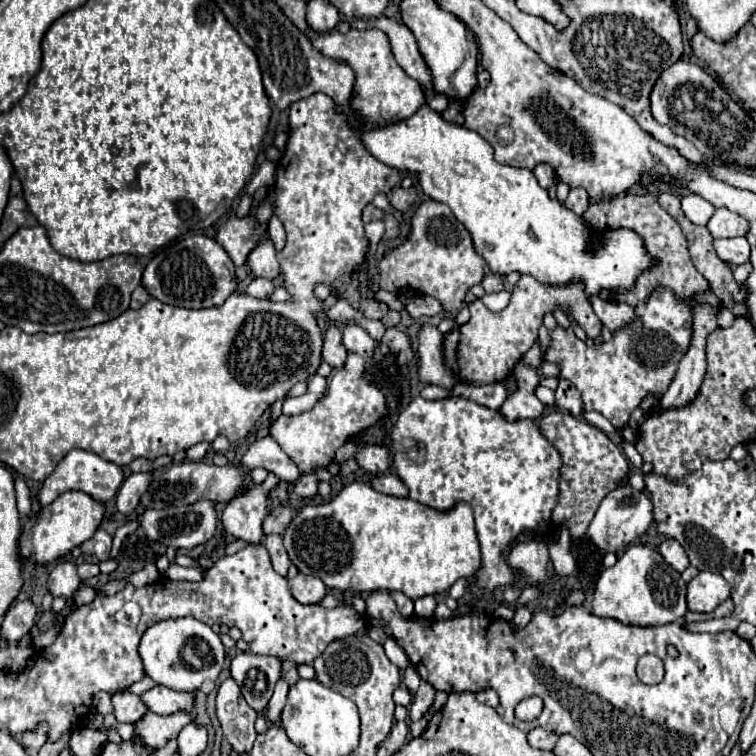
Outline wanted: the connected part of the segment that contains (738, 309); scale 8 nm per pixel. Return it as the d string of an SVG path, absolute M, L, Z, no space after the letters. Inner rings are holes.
M660 193L658 203L660 203L660 205L678 221L678 225L682 227L682 233L684 233L684 237L686 237L686 241L688 241L688 251L690 251L692 263L694 263L696 269L708 279L710 289L712 289L712 293L718 297L720 305L726 307L726 309L730 309L736 317L744 317L744 315L748 313L748 309L746 309L746 291L744 291L742 285L734 279L732 269L728 267L728 263L724 263L724 261L716 255L716 251L714 251L714 247L712 247L712 241L714 241L714 239L712 239L710 231L708 231L706 227L694 225L694 223L690 223L690 221L686 219L686 215L684 215L684 211L682 211L682 207L680 207L680 197L676 197L674 193Z

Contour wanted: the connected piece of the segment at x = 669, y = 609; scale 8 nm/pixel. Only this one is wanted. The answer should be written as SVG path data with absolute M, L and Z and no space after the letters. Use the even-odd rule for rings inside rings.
M630 545L624 555L606 569L594 591L594 601L592 601L592 613L598 617L614 617L622 623L628 625L666 625L672 623L688 611L686 607L686 583L680 577L680 573L670 567L664 557L648 547L648 545Z

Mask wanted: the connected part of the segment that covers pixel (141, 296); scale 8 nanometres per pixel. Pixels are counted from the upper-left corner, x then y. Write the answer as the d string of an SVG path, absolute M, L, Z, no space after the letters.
M138 285L136 289L134 289L134 293L132 293L132 301L130 301L130 307L132 309L140 309L146 301L150 299L150 295L146 293L146 289L142 287L142 285Z

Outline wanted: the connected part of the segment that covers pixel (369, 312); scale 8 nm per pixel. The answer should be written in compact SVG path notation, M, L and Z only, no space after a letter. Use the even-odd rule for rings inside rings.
M366 297L360 301L360 309L368 319L382 319L386 315L388 305L384 301L376 301L374 297Z

